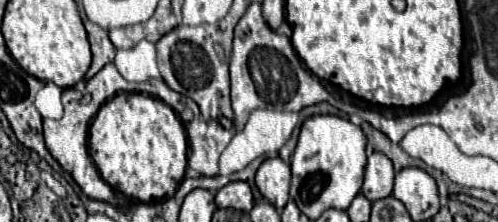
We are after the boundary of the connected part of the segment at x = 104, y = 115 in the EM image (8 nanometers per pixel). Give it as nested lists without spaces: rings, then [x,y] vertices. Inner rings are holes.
[[[117,92],[89,126],[89,154],[113,190],[149,204],[171,198],[181,184],[187,168],[187,136],[179,116],[163,100],[139,92]]]

